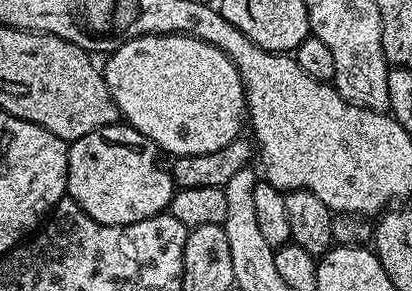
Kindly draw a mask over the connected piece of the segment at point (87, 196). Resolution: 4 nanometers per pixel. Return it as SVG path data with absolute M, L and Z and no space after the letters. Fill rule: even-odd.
M127 123L98 127L68 146L67 196L76 201L90 219L103 225L129 225L147 217L157 217L167 210L174 192L172 174L165 166L164 169L160 166L160 157L162 153L156 144Z

